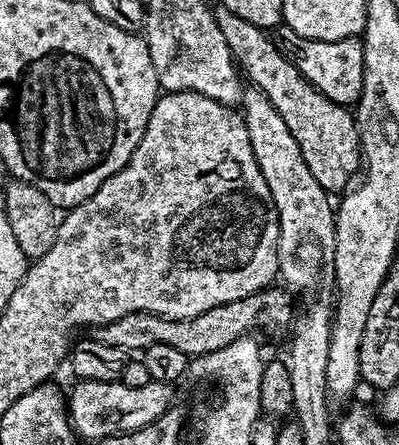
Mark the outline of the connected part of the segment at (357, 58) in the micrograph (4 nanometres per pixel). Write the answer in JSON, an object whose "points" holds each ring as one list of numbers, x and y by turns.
{"points":[[277,26,270,32,274,46,280,51,301,74,314,85,326,98,335,104,355,105,362,94,364,77,364,42,363,39,351,36,338,42,318,42,294,34,287,26]]}

